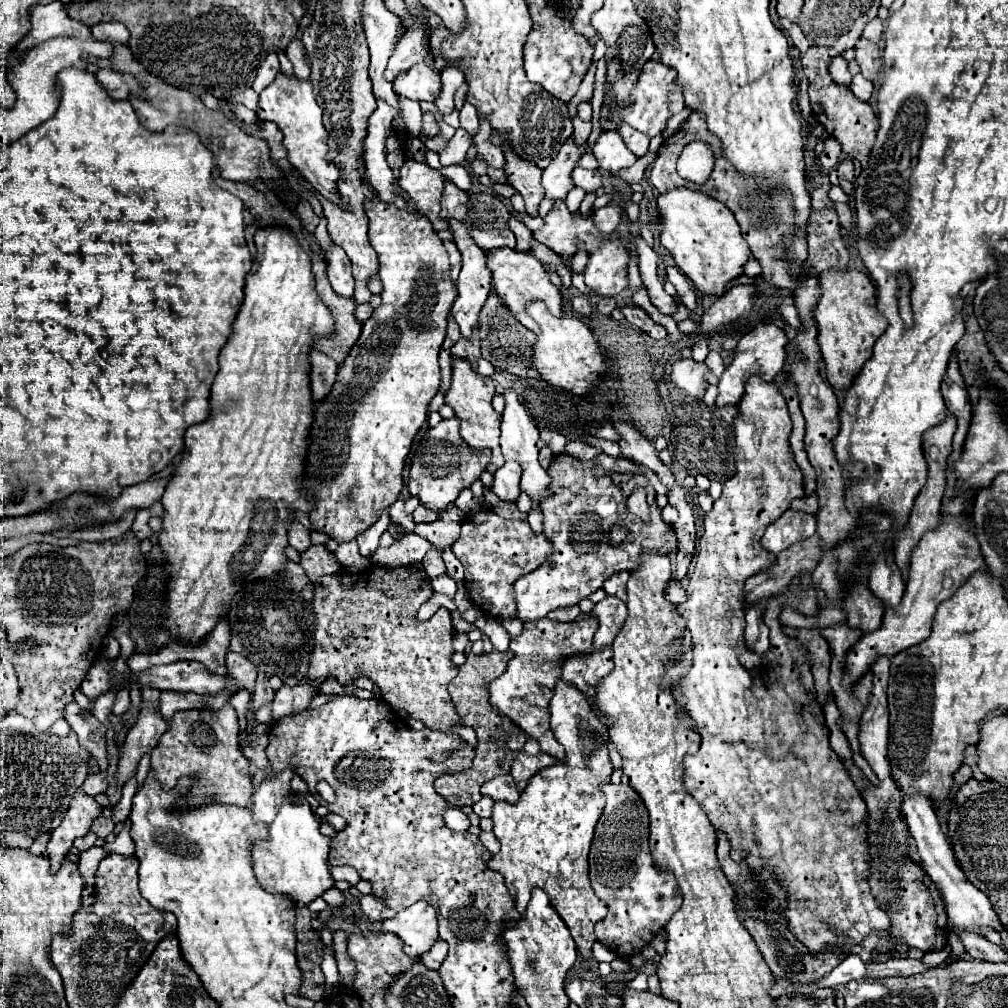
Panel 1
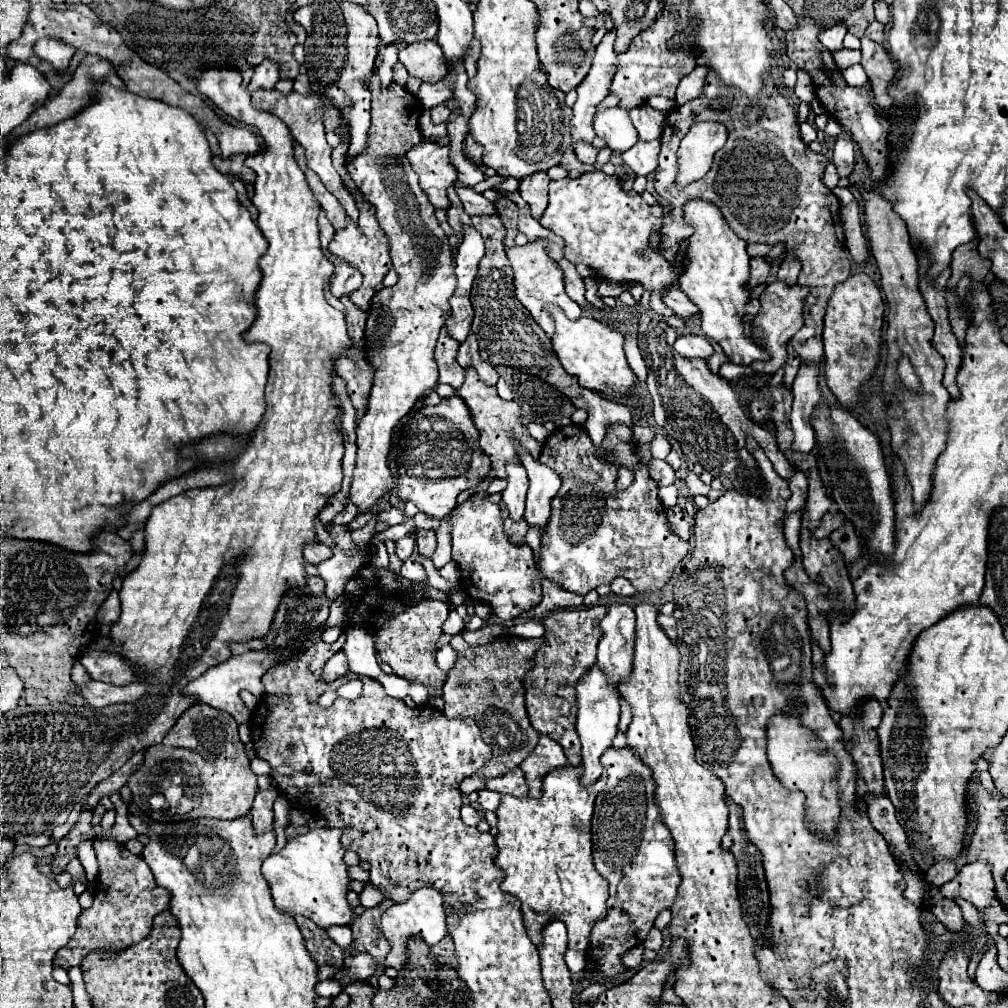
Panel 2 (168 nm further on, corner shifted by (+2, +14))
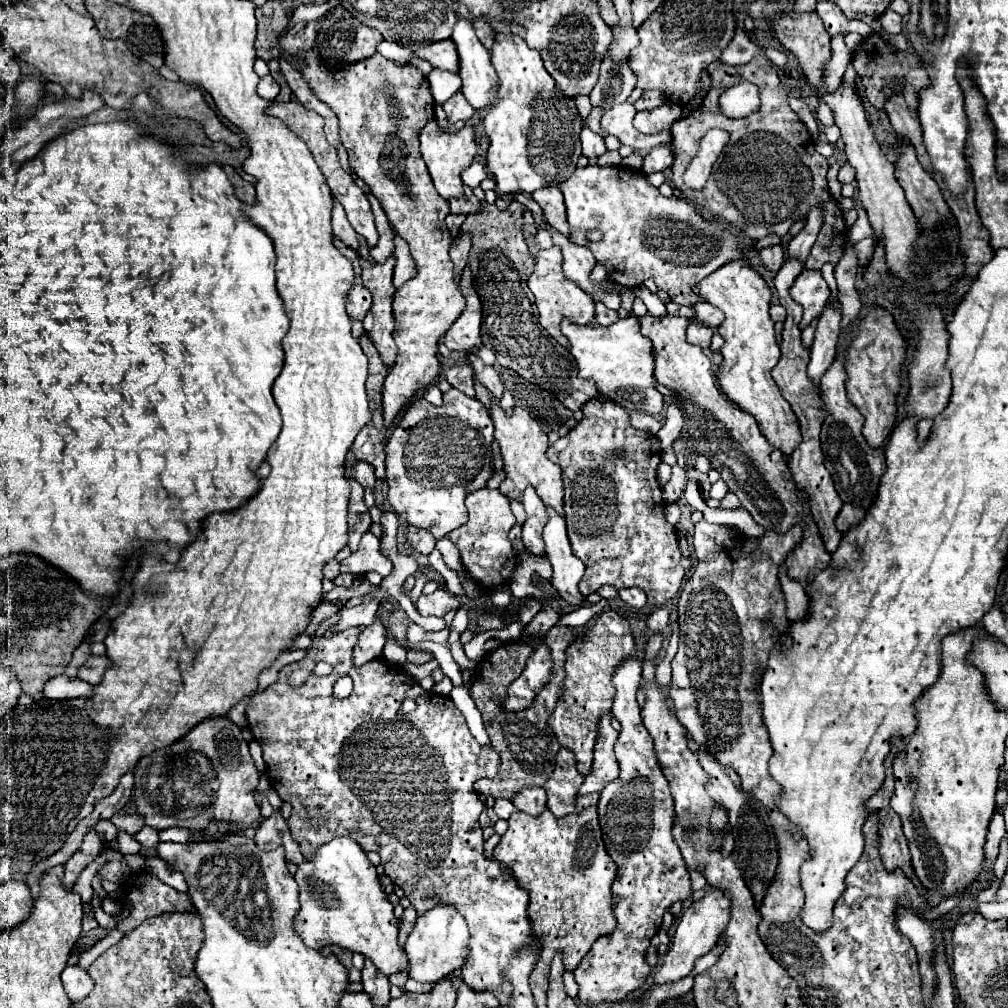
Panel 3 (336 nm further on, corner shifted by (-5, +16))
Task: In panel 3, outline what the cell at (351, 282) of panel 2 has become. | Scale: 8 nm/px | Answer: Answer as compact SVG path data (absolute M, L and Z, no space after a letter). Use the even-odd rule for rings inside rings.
M353 284L351 290L345 296L345 304L347 304L349 316L353 316L357 320L363 320L363 316L371 308L371 294L363 284Z

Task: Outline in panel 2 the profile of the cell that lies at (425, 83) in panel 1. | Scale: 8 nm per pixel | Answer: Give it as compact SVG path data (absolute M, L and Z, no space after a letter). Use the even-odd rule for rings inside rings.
M436 40L406 46L400 50L400 62L406 66L410 76L418 76L424 82L438 82L448 72L446 58Z

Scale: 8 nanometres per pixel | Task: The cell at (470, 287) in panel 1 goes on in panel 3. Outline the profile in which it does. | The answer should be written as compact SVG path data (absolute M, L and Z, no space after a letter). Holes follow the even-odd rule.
M465 266L459 288L467 300L465 310L461 316L453 322L453 326L447 330L443 342L449 350L467 350L481 346L481 302L473 288L473 274L471 268Z

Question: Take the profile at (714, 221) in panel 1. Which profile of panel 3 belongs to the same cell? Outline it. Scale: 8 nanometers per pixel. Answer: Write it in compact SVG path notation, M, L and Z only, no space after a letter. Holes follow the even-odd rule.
M741 258L731 260L721 268L717 268L713 274L695 284L693 292L699 294L709 304L717 306L725 314L723 324L717 328L717 332L725 340L721 348L725 360L719 368L721 390L741 410L749 412L757 420L763 436L771 444L775 444L785 456L789 456L795 450L795 444L799 444L799 428L795 424L795 416L791 416L791 406L787 404L787 400L783 400L775 380L771 378L771 370L779 362L781 352L775 342L773 320L769 316L769 304L771 304L769 286L759 276L759 272L751 268L747 260Z

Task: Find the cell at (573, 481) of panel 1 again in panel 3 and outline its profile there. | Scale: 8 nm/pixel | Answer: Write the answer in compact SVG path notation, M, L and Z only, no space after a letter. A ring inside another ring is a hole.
M607 400L587 402L583 406L583 420L553 446L549 446L547 458L559 464L563 472L563 510L567 518L569 542L573 554L585 564L585 578L581 578L579 582L579 592L583 596L597 592L605 584L619 590L637 586L647 594L651 606L663 606L679 592L681 582L691 568L691 558L683 556L675 528L665 518L665 500L661 496L663 492L657 480L657 466L661 464L661 456L663 448L659 444L659 438L633 428L629 422L629 412ZM615 448L623 448L625 456L619 460L611 460L609 454Z

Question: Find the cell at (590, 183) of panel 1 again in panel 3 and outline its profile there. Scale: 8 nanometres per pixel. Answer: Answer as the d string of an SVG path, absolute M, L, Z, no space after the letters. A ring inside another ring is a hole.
M583 128L583 132L581 132L581 146L583 146L583 156L585 156L587 160L599 158L601 154L607 152L605 142L603 142L603 136L591 132L589 128Z

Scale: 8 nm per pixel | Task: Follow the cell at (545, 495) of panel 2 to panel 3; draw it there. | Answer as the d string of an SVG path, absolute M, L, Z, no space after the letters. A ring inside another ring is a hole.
M545 506L549 522L543 528L543 544L545 544L545 554L553 566L553 586L559 592L561 598L565 598L573 606L583 604L583 596L577 590L577 584L583 576L583 562L573 556L567 530L565 530L565 518L553 508Z

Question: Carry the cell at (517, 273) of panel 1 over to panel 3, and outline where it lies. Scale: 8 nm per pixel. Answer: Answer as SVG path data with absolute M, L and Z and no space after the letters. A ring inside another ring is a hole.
M551 246L547 250L539 250L535 256L535 268L533 274L527 278L527 286L535 296L535 304L539 308L539 322L541 326L561 344L567 348L567 338L561 334L559 330L559 322L561 318L569 318L575 324L589 324L595 318L595 306L591 296L587 296L587 292L583 292L577 284L571 284L571 280L567 280L563 276L561 270L563 258L557 246Z

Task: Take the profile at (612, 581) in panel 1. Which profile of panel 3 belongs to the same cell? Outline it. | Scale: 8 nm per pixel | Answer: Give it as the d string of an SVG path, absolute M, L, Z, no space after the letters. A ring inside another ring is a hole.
M623 588L623 590L619 590L619 598L623 600L623 602L627 602L629 606L633 606L633 608L641 608L641 606L645 606L645 602L647 602L647 598L645 598L645 592L643 590L639 590L639 588Z

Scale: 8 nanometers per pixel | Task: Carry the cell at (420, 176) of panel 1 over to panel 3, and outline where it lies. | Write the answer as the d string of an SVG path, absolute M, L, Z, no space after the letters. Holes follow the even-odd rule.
M431 120L423 130L421 130L421 156L429 168L431 180L435 190L445 198L461 198L463 196L463 182L461 182L461 172L473 162L477 154L477 140L475 132L471 126L461 128L455 134L443 132L435 120Z

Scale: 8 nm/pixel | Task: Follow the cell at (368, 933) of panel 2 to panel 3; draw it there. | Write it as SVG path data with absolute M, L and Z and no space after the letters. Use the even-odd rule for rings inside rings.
M365 958L365 968L363 968L363 976L361 976L361 984L363 984L363 990L373 996L375 1004L387 1004L387 1000L391 1000L389 996L389 978L377 970L377 966Z

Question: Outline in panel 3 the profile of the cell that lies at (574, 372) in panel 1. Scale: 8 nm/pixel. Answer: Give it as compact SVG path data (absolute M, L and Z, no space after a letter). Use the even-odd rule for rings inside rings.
M635 316L619 318L615 324L609 326L601 326L597 322L581 326L565 318L561 324L561 332L569 340L571 354L579 366L579 376L593 380L605 400L645 414L661 412L663 396L655 390L651 342L639 332L639 320Z

